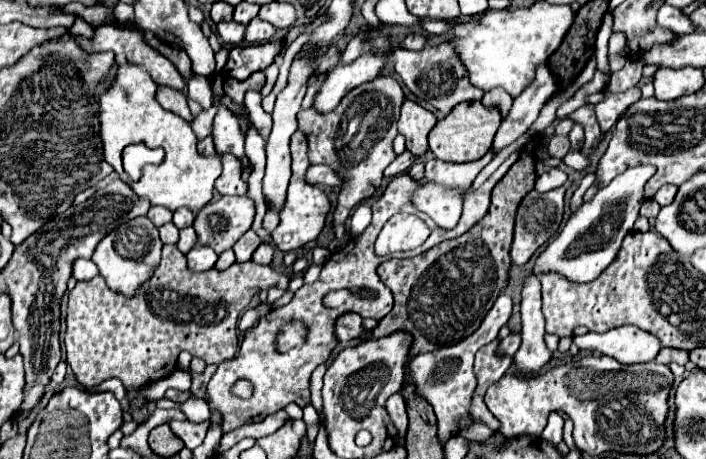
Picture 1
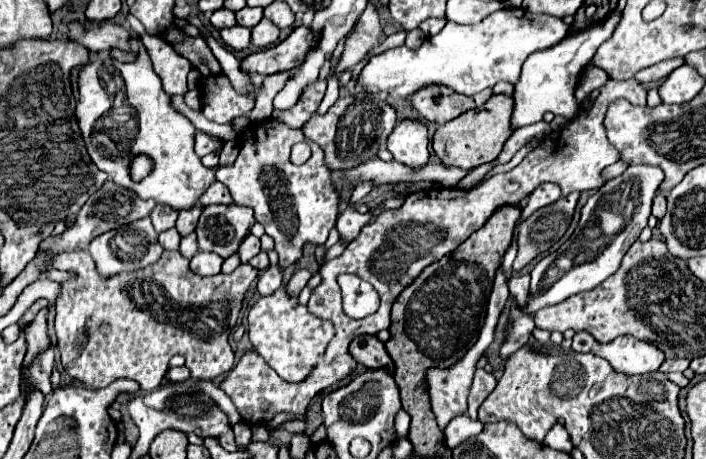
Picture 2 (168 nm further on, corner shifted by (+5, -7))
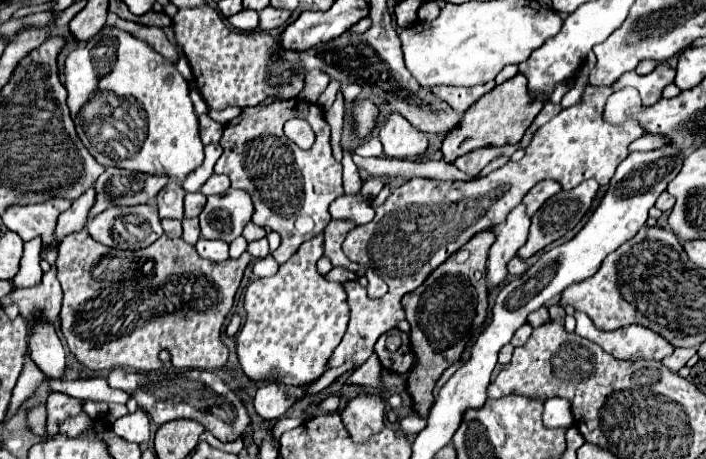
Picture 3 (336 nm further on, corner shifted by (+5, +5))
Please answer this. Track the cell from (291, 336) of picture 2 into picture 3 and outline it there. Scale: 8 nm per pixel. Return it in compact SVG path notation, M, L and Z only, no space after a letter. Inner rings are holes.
M323 232L303 242L299 252L291 256L285 264L279 266L279 272L271 278L257 278L249 284L245 292L245 324L237 334L237 360L243 372L253 382L281 382L285 386L305 386L315 382L327 370L327 362L341 342L347 322L349 306L347 294L341 282L329 282L323 274L317 272L317 260L323 256Z

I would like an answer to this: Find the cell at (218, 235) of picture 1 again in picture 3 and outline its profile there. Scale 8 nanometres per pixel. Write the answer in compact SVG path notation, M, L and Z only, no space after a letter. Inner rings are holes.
M229 190L223 196L209 196L201 220L201 234L209 240L233 242L251 220L251 196L247 192Z

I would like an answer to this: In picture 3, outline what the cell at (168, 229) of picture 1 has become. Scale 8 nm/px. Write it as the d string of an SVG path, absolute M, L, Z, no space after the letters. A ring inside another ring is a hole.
M161 220L161 224L163 224L163 230L169 238L179 238L183 234L181 220Z

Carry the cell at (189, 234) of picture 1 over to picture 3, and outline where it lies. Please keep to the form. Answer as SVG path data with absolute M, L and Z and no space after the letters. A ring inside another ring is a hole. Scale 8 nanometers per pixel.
M185 218L183 220L183 240L189 244L195 244L201 238L199 220L197 218Z

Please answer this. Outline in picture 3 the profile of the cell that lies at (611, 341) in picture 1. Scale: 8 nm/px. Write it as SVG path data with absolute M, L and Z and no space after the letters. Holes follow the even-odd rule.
M575 312L575 320L577 320L575 334L599 344L605 352L621 360L641 360L641 358L663 360L675 350L663 336L637 324L629 324L629 326L621 326L617 330L605 332L605 330L599 330L591 322L591 318L583 312Z

